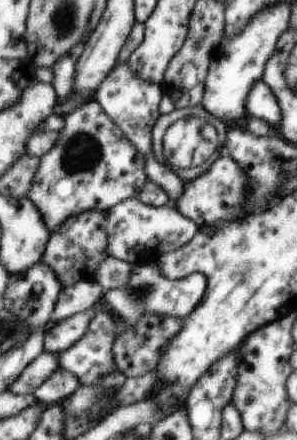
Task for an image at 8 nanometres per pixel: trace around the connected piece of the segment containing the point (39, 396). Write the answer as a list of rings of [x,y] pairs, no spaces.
[[[59,367],[56,372],[45,380],[33,395],[44,408],[61,403],[81,386],[79,378],[70,371]]]

